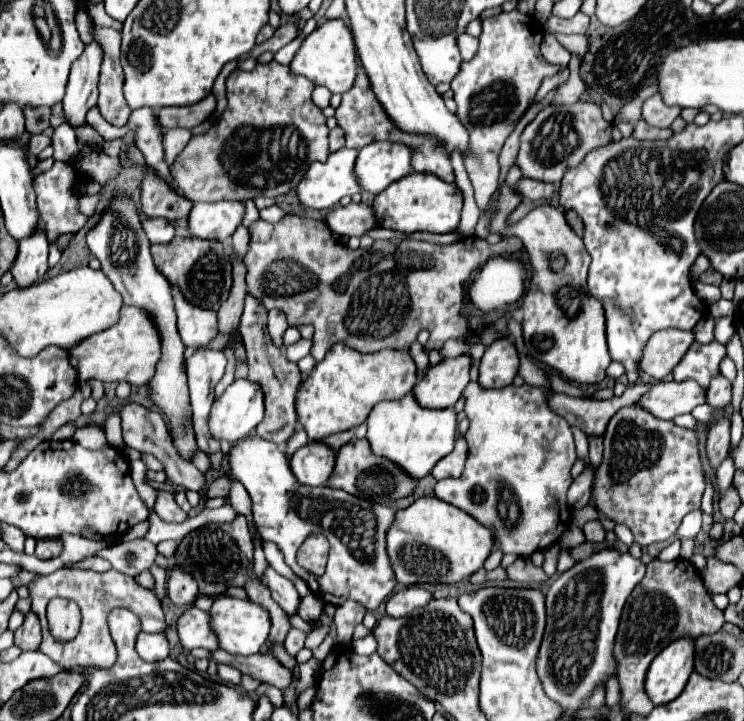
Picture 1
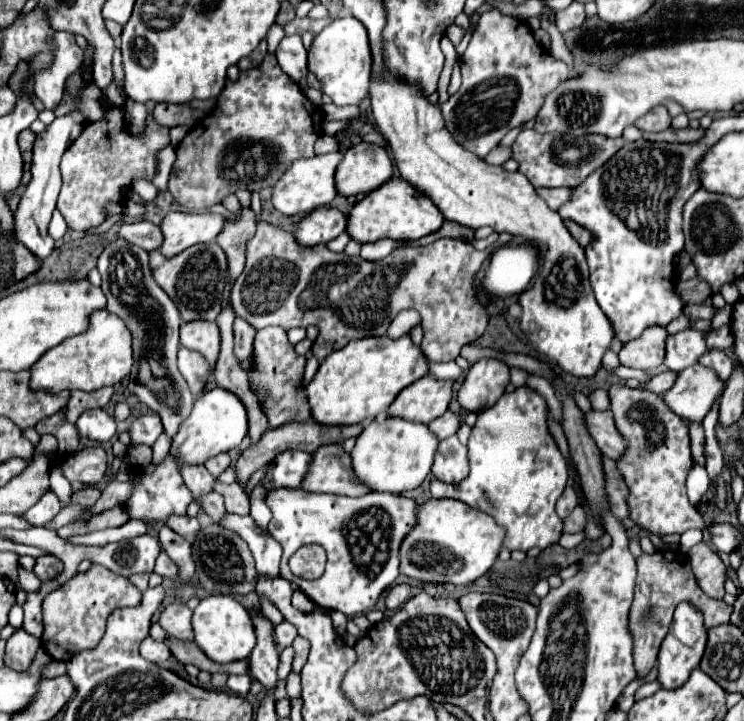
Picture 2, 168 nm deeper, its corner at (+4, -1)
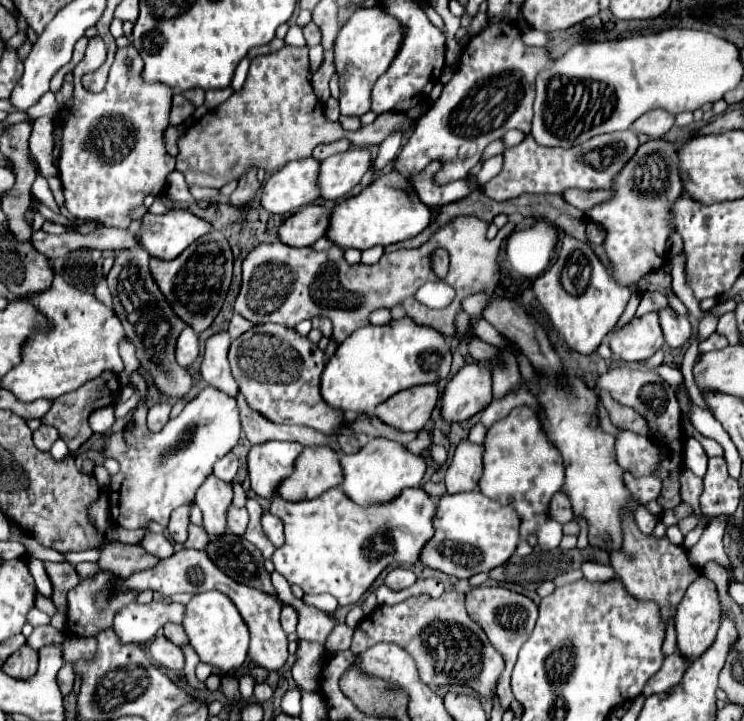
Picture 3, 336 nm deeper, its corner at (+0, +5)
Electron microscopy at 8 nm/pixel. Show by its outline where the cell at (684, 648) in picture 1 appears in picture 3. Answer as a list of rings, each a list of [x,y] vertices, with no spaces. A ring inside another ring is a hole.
[[[698,575],[698,579],[688,587],[684,599],[680,601],[680,605],[676,609],[678,651],[690,661],[698,659],[698,655],[702,655],[714,643],[716,631],[720,625],[720,617],[722,617],[722,607],[720,607],[716,585],[706,575]]]

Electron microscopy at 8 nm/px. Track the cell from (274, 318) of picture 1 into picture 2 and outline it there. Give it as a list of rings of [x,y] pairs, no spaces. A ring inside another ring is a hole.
[[[264,327],[256,333],[254,339],[254,371],[248,371],[250,387],[262,401],[262,409],[272,427],[280,427],[292,421],[310,419],[310,407],[306,403],[306,395],[300,389],[302,371],[306,365],[306,357],[294,353],[286,331],[282,327]]]

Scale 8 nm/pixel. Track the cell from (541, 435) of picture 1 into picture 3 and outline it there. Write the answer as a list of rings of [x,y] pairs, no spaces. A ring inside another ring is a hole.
[[[516,407],[504,421],[498,421],[486,433],[486,453],[484,453],[484,475],[480,479],[480,491],[500,501],[502,505],[512,505],[520,519],[520,537],[526,539],[530,533],[538,535],[538,545],[544,551],[556,549],[562,539],[562,525],[546,517],[548,503],[564,483],[564,465],[558,449],[548,443],[536,413],[530,407]]]

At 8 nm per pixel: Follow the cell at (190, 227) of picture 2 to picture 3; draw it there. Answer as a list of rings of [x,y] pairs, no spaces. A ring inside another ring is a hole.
[[[170,209],[164,215],[146,213],[136,237],[150,257],[170,261],[210,229],[210,223],[190,211]]]

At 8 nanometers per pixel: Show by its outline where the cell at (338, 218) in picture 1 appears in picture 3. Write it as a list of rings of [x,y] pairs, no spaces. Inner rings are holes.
[[[308,205],[292,213],[278,225],[278,241],[290,247],[310,247],[314,241],[326,235],[330,223],[330,211],[320,205]]]

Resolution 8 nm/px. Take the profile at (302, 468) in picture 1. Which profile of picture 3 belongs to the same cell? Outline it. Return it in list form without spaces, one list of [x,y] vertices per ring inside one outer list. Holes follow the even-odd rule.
[[[268,441],[262,445],[252,445],[246,457],[252,489],[260,497],[272,499],[280,481],[294,471],[294,461],[302,449],[302,445],[286,441]]]

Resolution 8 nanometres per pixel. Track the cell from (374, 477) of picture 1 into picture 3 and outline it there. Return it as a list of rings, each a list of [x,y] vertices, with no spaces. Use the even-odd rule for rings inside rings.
[[[306,447],[294,463],[294,473],[278,485],[278,495],[286,501],[304,501],[338,485],[342,485],[338,455],[330,447]]]

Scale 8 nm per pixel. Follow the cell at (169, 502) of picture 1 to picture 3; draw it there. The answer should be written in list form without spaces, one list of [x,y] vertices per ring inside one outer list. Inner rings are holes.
[[[190,525],[190,535],[188,535],[184,547],[186,547],[186,549],[198,549],[198,551],[204,551],[208,543],[210,543],[210,539],[208,539],[208,533],[204,531],[204,527]]]

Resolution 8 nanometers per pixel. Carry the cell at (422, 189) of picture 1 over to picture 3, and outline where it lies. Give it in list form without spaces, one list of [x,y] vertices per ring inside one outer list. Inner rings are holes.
[[[390,173],[390,175],[376,177],[358,195],[338,203],[332,209],[326,239],[330,239],[336,247],[344,251],[346,249],[364,251],[374,245],[386,247],[386,245],[392,245],[392,243],[398,243],[398,241],[404,241],[422,233],[428,227],[430,213],[432,209],[418,199],[414,189],[406,185],[404,181],[400,181],[400,177]]]

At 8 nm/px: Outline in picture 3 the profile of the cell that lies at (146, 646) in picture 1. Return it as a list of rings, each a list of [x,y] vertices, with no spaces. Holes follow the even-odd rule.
[[[156,635],[150,643],[150,657],[154,659],[156,665],[172,669],[172,671],[180,671],[184,669],[184,655],[180,651],[178,645],[174,645],[170,639],[166,639],[164,635]]]

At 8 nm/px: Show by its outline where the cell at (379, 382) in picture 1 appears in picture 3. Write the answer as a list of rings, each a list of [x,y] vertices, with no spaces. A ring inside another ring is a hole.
[[[406,315],[402,319],[390,319],[390,323],[386,325],[366,325],[354,331],[346,341],[342,341],[322,373],[322,397],[328,405],[342,409],[346,415],[374,411],[376,405],[384,403],[398,391],[416,385],[440,383],[450,375],[450,365],[452,365],[450,337],[442,337],[436,329],[430,329],[428,325],[418,325],[412,317]]]

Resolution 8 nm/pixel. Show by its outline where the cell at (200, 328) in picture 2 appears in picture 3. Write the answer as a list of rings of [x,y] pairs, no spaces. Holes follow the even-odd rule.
[[[226,331],[212,335],[206,341],[206,351],[204,351],[204,359],[202,359],[202,379],[224,391],[230,397],[238,395],[238,385],[230,373],[230,365],[228,365],[228,347],[230,347],[230,335]]]

